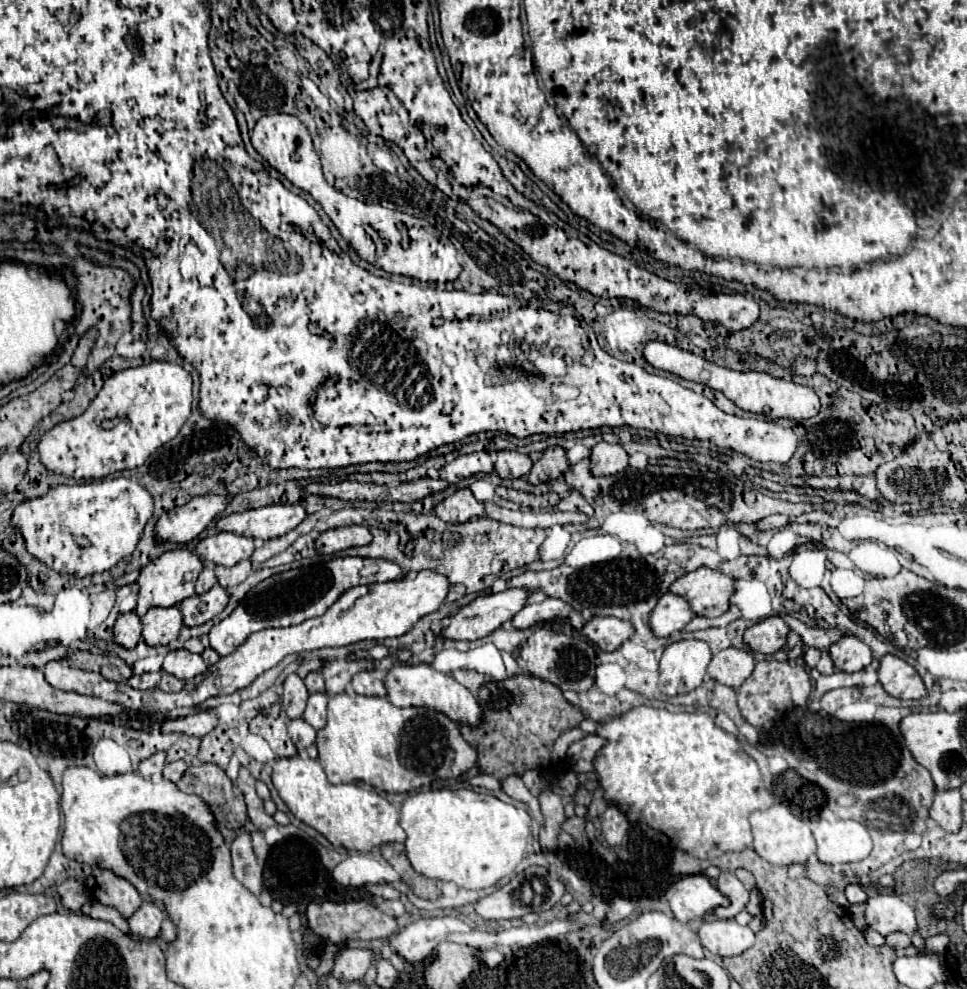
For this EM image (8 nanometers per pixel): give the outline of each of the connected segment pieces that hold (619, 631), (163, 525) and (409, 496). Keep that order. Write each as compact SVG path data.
M593 618L589 620L583 630L581 630L587 638L591 638L601 650L605 652L613 652L617 650L625 640L629 640L635 634L633 624L627 624L627 620L619 620L619 618Z
M219 494L195 496L195 500L189 500L185 506L173 508L161 516L155 526L157 538L181 544L197 538L207 528L207 524L227 508L227 502L229 496Z
M419 478L419 480L413 480L413 482L403 482L395 488L389 490L389 500L393 502L415 502L415 500L421 500L433 492L441 492L449 486L447 480L433 480L433 478Z

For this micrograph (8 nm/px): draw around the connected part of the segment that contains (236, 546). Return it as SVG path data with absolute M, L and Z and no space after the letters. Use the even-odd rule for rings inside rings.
M217 532L213 536L203 538L195 554L201 556L207 562L223 564L223 566L235 566L237 562L249 558L255 550L255 540L247 536L237 536L233 532Z

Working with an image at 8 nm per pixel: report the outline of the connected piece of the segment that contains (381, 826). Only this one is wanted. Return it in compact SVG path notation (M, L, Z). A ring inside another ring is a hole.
M309 756L277 758L273 764L271 780L291 814L323 834L333 846L369 852L373 846L405 840L405 832L399 826L402 803L396 804L388 798L385 800L380 794L382 791L376 791L360 781L333 786L331 782L327 782L319 760L313 760Z

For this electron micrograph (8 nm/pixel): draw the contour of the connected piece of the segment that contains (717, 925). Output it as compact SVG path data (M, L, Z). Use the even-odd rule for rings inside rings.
M705 920L697 934L703 948L719 956L737 956L755 942L751 928L739 926L735 920Z

